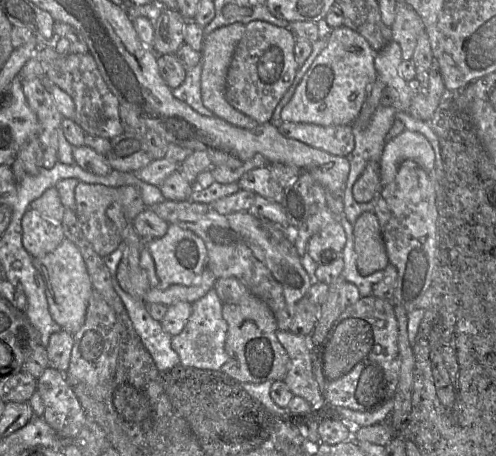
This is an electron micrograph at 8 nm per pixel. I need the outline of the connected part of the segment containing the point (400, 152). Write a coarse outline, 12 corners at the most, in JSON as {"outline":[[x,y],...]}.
{"outline":[[405,130],[384,147],[381,186],[395,179],[404,160],[435,168],[423,134]]}

